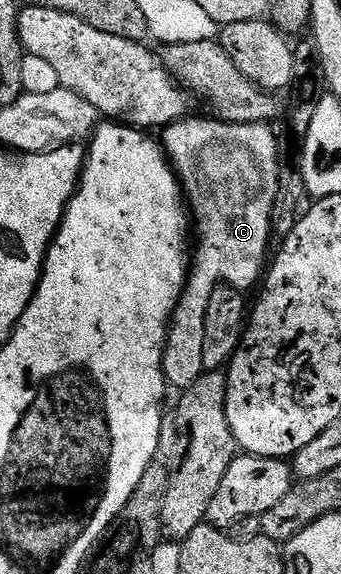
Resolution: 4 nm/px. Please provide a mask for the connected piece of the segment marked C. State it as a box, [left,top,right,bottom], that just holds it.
[162,116,280,392]

